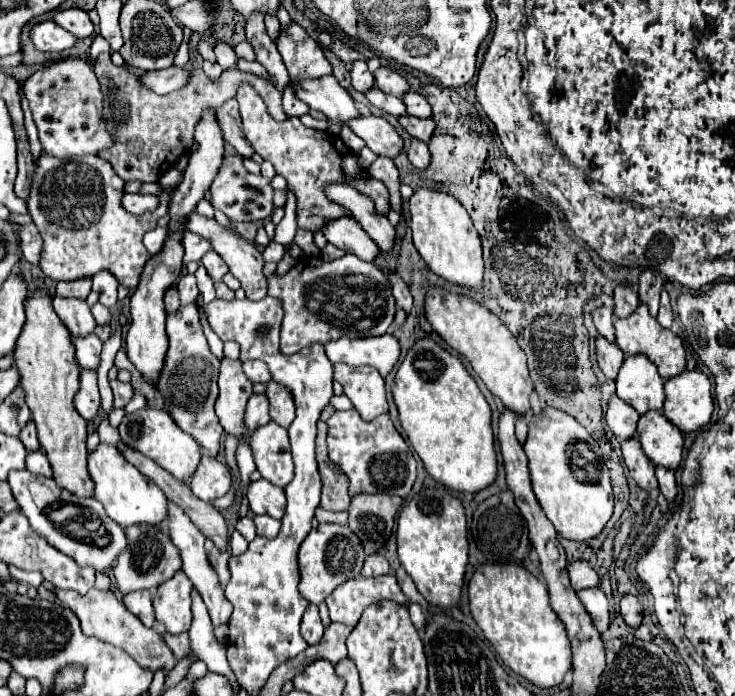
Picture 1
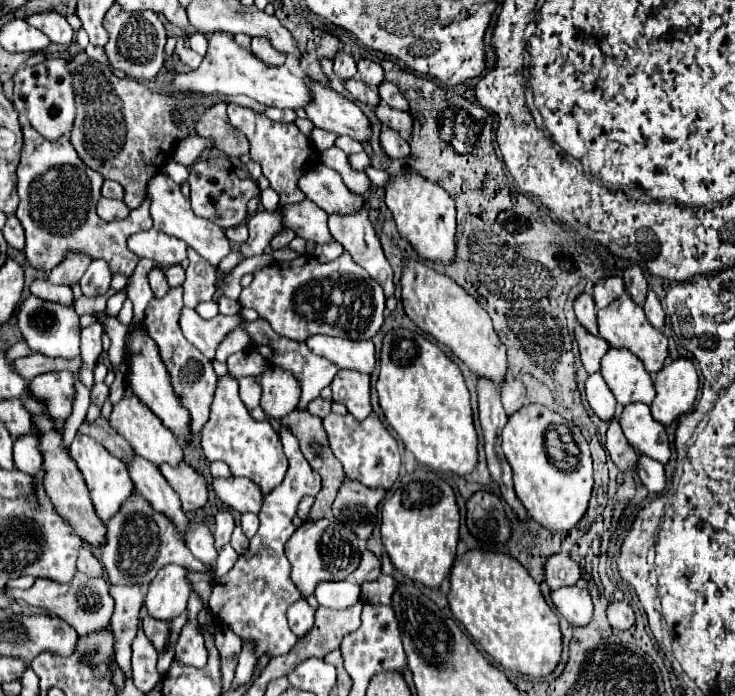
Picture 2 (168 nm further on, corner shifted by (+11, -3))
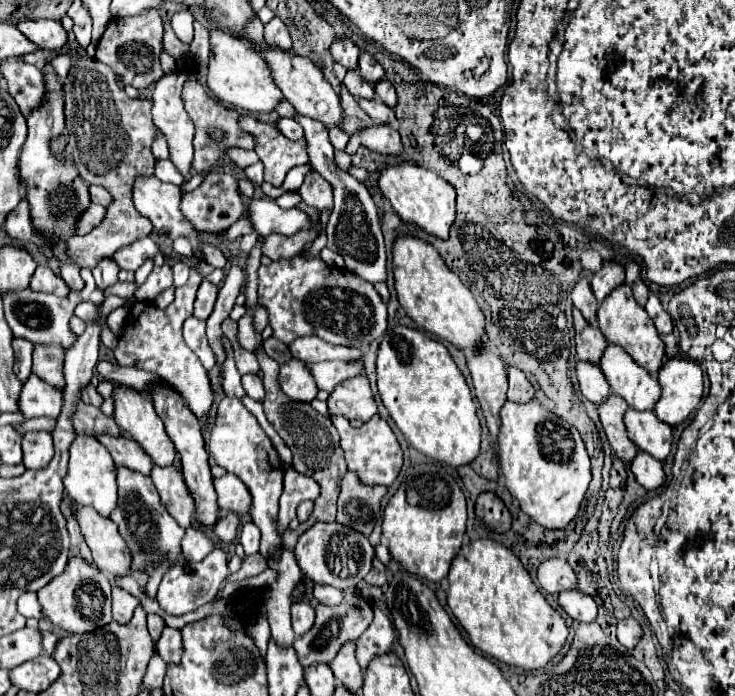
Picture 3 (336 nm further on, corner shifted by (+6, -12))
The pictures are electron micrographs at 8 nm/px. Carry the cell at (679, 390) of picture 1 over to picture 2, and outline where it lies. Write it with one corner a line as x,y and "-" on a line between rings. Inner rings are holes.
677,359
663,367
655,377
657,395
651,403
651,415
665,427
677,421
681,415
693,411
699,379
689,359

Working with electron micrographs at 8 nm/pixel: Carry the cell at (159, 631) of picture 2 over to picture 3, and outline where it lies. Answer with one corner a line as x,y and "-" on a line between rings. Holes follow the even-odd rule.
148,614
148,632
150,632
150,636
152,636
154,642
160,638
164,626
166,624
164,624
164,620
158,614

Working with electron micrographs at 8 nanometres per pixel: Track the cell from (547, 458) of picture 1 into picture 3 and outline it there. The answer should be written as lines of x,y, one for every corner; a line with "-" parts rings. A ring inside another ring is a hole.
508,400
500,408
496,452
508,492
534,522
544,528
564,528
578,514
592,474
586,446
574,426
548,412
536,400
526,404

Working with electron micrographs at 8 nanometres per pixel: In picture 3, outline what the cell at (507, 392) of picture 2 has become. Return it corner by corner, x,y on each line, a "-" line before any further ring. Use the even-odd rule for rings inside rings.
508,368
508,384
510,384
510,388
508,388
508,400
510,402
524,404
524,402
532,400
534,386
528,382
528,378
524,376
522,370

